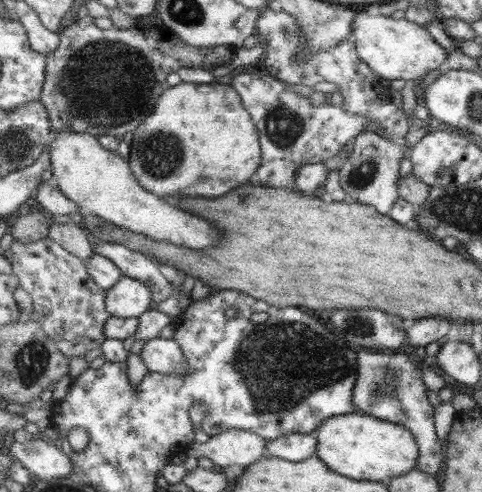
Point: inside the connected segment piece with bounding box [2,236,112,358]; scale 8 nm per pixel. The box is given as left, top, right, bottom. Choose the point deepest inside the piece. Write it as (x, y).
(71, 306)

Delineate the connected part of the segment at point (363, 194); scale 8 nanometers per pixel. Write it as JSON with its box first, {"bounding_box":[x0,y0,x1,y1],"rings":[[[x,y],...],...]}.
{"bounding_box":[338,131,407,215],"rings":[[[367,131],[358,134],[353,139],[351,154],[338,170],[338,185],[344,192],[347,201],[371,205],[380,215],[387,215],[391,206],[400,196],[397,193],[397,180],[399,180],[399,162],[407,158],[404,142],[389,141]]]}

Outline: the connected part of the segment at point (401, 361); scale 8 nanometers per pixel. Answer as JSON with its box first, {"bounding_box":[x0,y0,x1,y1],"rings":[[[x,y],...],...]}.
{"bounding_box":[351,348,443,476],"rings":[[[356,348],[357,378],[351,388],[354,412],[371,415],[390,423],[401,425],[413,435],[417,443],[415,470],[434,476],[439,471],[443,454],[433,424],[433,406],[426,396],[426,386],[421,380],[421,366],[425,362],[413,362],[405,352],[390,354],[367,352]]]}

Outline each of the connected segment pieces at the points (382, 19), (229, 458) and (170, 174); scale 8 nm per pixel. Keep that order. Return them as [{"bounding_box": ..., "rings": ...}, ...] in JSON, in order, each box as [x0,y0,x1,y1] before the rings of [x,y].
[{"bounding_box":[352,11,448,81],"rings":[[[373,11],[356,14],[353,23],[352,38],[357,56],[365,62],[375,76],[386,80],[414,81],[425,77],[430,71],[441,72],[448,56],[443,47],[426,32],[426,29],[409,20],[393,20]]]},{"bounding_box":[191,429,267,469],"rings":[[[229,429],[228,431],[221,431],[219,434],[211,435],[206,442],[192,442],[191,439],[191,450],[195,452],[195,456],[205,456],[211,460],[214,464],[215,469],[226,466],[237,466],[245,468],[247,464],[251,464],[256,460],[259,460],[261,456],[265,455],[265,446],[267,446],[267,439],[263,439],[253,432],[245,431],[243,429]]]},{"bounding_box":[129,82,260,196],"rings":[[[183,82],[165,89],[154,111],[133,130],[129,162],[141,186],[157,196],[221,196],[235,188],[255,172],[260,162],[258,135],[251,117],[231,90],[222,83],[195,84]]]}]

